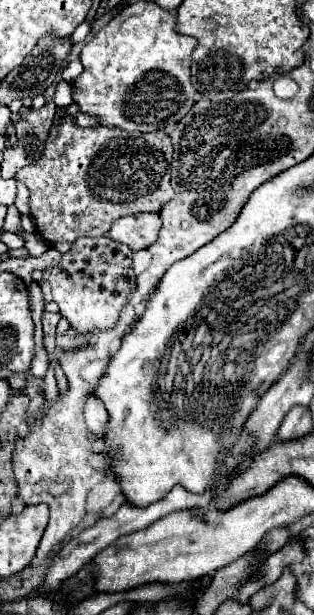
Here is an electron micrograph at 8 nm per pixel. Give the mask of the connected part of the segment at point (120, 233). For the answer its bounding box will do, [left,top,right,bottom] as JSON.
[110,214,160,250]

